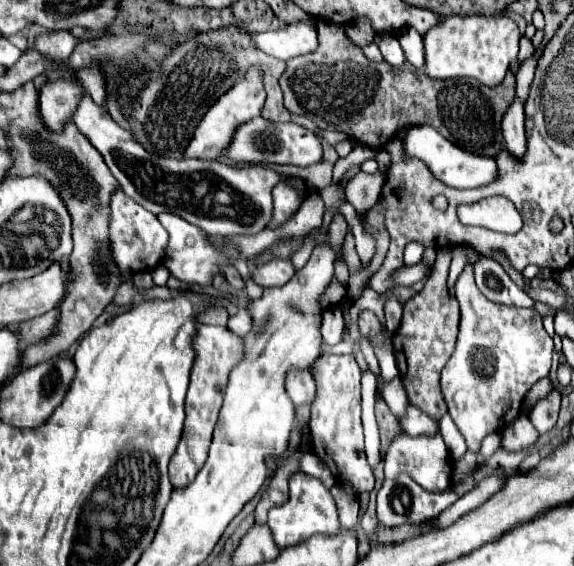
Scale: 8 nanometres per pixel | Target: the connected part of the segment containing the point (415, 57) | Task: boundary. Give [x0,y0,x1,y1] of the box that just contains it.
[399,30,425,68]

